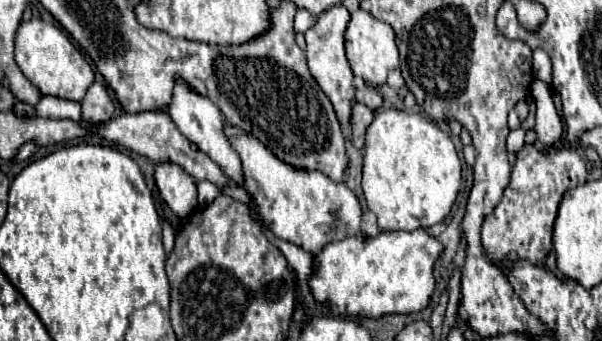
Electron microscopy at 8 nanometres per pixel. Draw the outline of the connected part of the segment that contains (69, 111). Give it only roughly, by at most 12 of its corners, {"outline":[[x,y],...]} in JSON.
{"outline":[[42,97],[36,115],[80,121],[80,103]]}

